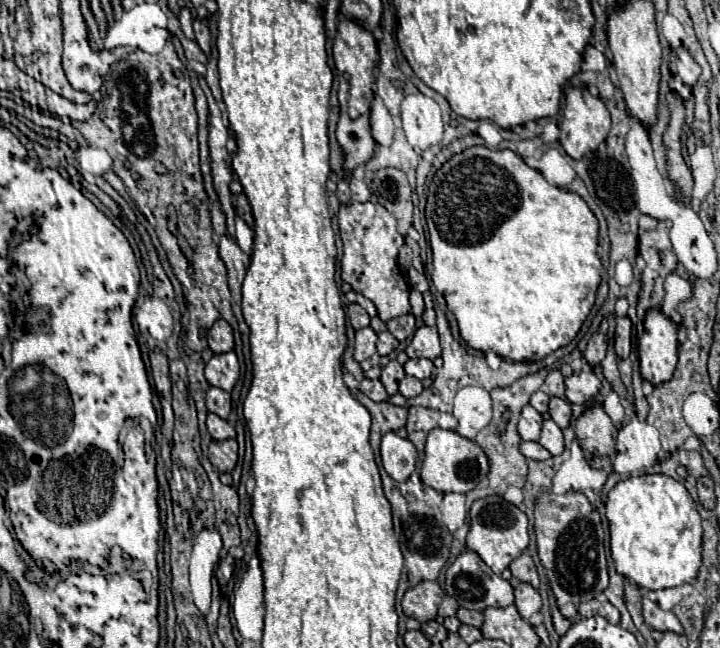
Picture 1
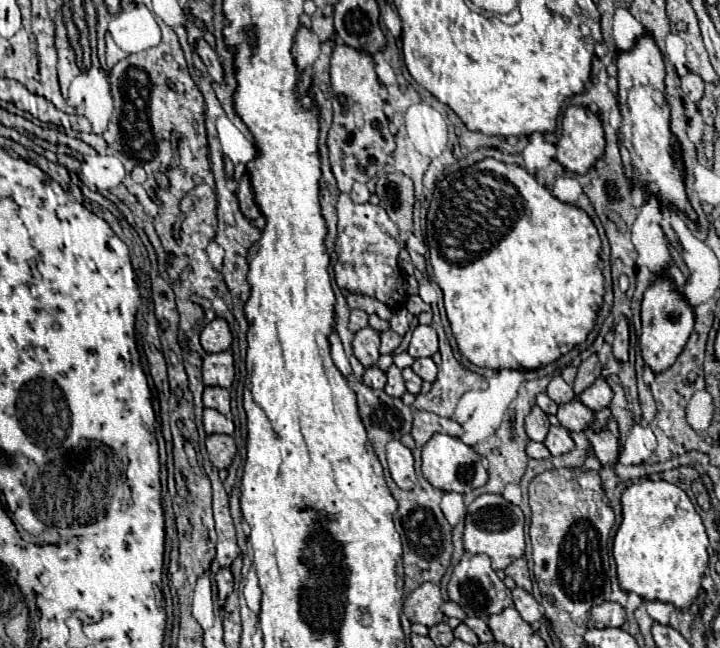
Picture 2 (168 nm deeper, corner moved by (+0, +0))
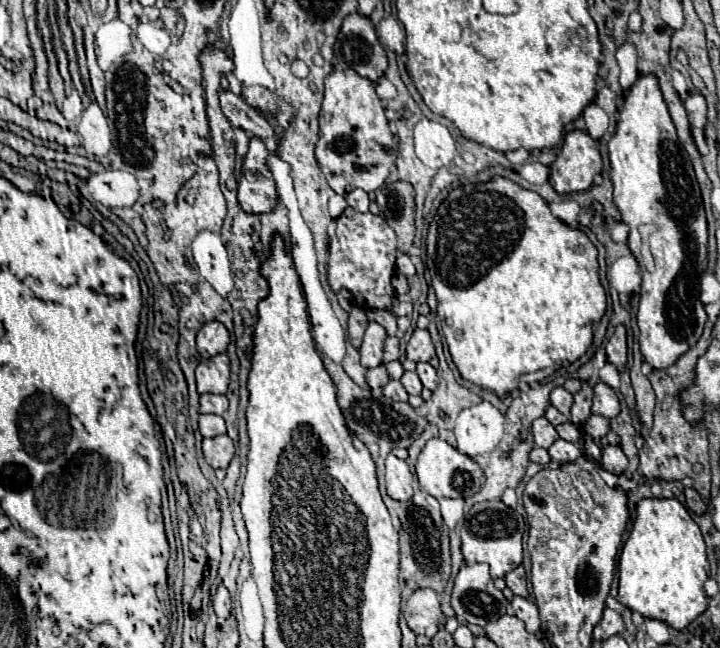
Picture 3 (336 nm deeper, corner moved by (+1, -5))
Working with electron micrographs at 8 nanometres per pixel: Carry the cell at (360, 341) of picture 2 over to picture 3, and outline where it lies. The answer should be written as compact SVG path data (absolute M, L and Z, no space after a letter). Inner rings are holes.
M370 322L360 346L360 360L364 368L376 368L382 364L384 338L386 338L386 330L378 322Z

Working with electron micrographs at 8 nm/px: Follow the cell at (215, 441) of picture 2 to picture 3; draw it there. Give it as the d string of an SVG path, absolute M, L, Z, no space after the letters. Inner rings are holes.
M226 434L214 436L214 438L206 438L202 442L202 450L204 450L206 462L212 468L228 468L230 460L234 458L234 444Z

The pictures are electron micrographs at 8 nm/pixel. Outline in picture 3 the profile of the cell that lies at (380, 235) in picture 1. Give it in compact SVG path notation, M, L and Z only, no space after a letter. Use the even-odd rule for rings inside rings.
M346 208L340 218L336 218L336 232L330 238L328 248L328 284L334 292L346 288L352 296L356 306L364 310L374 308L390 308L394 300L392 288L392 268L396 262L396 234L386 224L382 216L372 212L358 212L354 208Z

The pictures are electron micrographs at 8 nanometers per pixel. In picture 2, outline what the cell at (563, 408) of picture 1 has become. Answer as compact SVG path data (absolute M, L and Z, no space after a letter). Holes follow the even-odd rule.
M573 399L571 403L559 405L557 419L569 431L585 431L595 421L595 411L585 407L579 399Z

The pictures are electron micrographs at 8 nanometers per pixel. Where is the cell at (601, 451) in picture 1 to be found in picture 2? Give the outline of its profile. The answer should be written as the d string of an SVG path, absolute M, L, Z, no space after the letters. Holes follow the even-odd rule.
M603 429L601 433L595 433L589 441L591 441L595 457L603 465L615 465L617 463L617 459L619 459L619 441L609 429Z

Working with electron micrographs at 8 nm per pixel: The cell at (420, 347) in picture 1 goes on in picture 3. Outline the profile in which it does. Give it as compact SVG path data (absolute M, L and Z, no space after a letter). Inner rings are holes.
M416 328L406 346L406 358L412 362L428 362L432 356L434 356L434 344L428 330Z

